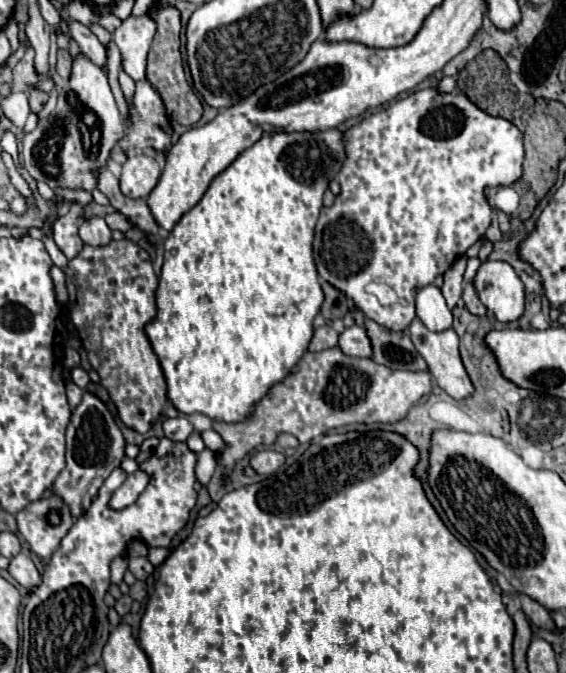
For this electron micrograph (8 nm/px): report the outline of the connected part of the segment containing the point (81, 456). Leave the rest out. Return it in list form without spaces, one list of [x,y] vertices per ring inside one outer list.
[[[84,392],[84,398],[72,412],[72,420],[66,430],[66,468],[54,482],[54,494],[62,496],[66,504],[70,504],[74,516],[80,516],[90,506],[102,482],[116,466],[120,466],[124,458],[124,446],[126,442],[122,438],[122,432],[116,426],[106,404],[98,396]]]

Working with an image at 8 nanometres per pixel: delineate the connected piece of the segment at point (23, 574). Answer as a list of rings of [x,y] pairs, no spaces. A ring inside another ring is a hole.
[[[24,552],[10,560],[8,572],[10,572],[24,588],[28,588],[28,590],[40,584],[40,572],[38,572],[34,560],[32,560],[28,554],[24,554]]]

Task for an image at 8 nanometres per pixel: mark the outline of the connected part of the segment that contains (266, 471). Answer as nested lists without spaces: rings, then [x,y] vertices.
[[[260,450],[250,458],[250,466],[264,476],[274,474],[280,466],[284,464],[284,454],[276,452],[276,450]]]

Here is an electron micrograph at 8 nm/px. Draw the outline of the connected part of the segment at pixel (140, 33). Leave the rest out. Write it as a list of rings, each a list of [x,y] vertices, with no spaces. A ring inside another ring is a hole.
[[[150,14],[128,16],[114,32],[114,42],[122,52],[124,70],[132,80],[142,80],[146,74],[146,56],[156,34],[156,20]]]

